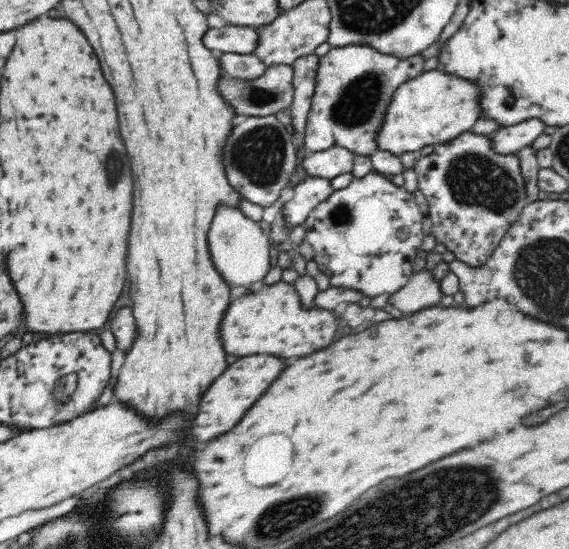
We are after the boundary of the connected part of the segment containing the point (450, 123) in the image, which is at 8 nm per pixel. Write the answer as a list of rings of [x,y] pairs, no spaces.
[[[436,69],[421,73],[404,82],[391,95],[380,125],[374,132],[375,151],[383,150],[399,157],[403,152],[413,152],[431,144],[449,142],[470,131],[479,117],[478,92],[474,84]]]

